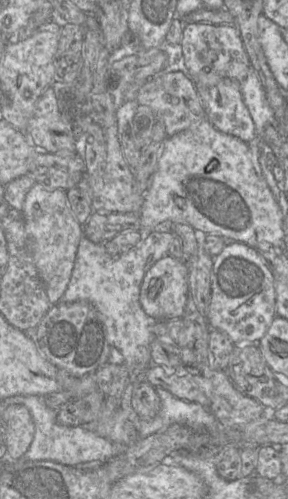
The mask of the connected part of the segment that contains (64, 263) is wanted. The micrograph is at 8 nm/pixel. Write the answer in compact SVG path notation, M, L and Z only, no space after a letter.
M38 182L31 187L25 196L22 216L35 267L44 282L49 302L51 305L56 304L61 300L70 281L77 249L83 236L83 226L75 219L69 207L66 191L50 189Z

